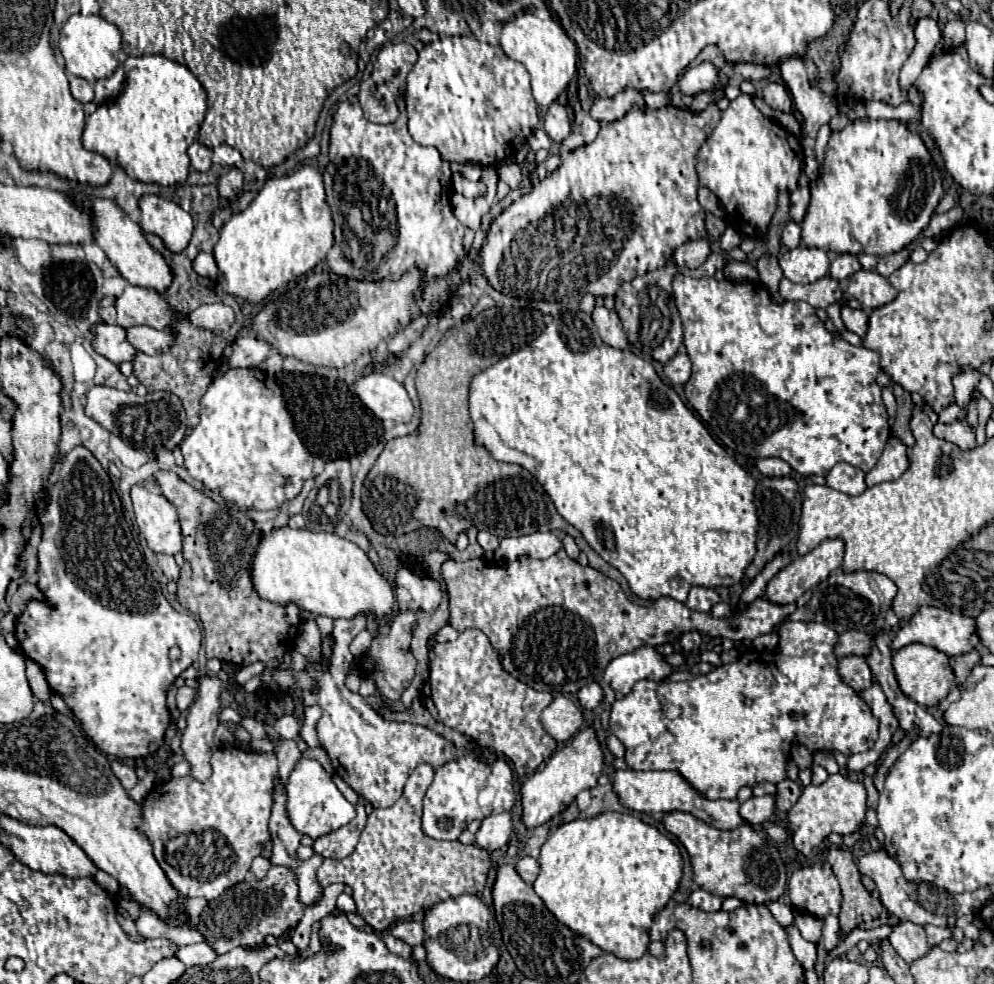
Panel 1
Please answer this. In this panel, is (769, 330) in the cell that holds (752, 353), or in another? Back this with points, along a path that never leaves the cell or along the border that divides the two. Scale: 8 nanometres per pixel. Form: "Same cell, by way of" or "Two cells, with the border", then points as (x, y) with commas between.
Same cell, by way of (752, 350), (779, 336), (780, 330)

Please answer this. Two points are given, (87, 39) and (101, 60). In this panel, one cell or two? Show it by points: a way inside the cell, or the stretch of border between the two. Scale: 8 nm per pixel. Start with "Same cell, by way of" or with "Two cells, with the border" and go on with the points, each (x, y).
Same cell, by way of (93, 54)

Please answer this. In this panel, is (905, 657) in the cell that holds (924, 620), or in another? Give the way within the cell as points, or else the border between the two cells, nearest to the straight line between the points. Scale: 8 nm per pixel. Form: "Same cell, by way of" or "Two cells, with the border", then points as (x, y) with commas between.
Two cells, with the border (893, 651), (899, 650), (902, 646), (907, 646), (908, 644), (920, 643), (937, 648), (940, 652), (944, 652), (944, 654), (950, 657)

